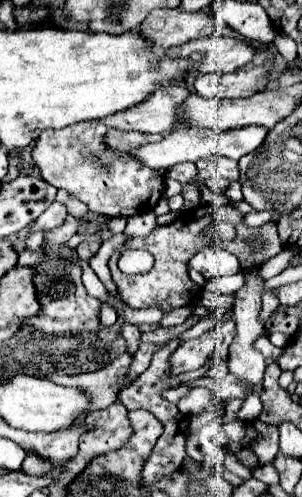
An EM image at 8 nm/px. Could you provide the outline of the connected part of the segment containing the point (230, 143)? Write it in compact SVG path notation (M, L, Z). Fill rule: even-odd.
M247 126L247 128L235 128L235 130L227 130L227 132L215 132L209 128L189 128L189 130L175 130L165 134L165 138L161 142L151 142L151 144L143 144L139 148L133 148L131 152L127 152L129 158L139 160L141 164L147 164L147 168L155 168L155 170L167 170L173 164L179 162L197 162L199 158L205 156L227 156L233 160L239 160L241 156L257 150L265 138L267 138L267 128L259 128L259 126Z

